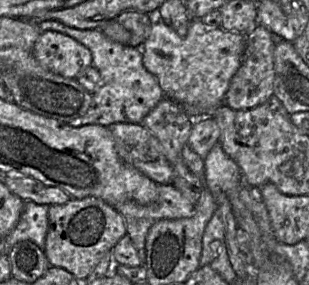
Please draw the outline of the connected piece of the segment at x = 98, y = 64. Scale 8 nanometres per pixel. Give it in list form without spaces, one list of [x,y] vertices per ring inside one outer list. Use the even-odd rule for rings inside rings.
[[[55,20],[39,22],[44,31],[57,31],[68,35],[87,47],[92,55],[92,66],[101,76],[91,105],[82,117],[67,122],[72,127],[85,125],[110,126],[115,123],[141,124],[144,117],[165,97],[158,79],[143,65],[141,48],[118,43],[107,37],[101,29],[77,29]]]

